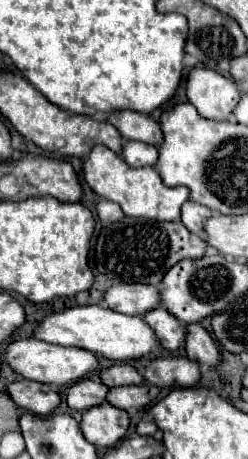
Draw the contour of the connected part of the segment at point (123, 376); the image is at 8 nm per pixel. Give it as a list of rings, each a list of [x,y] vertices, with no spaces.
[[[116,364],[104,372],[100,372],[100,380],[106,386],[136,386],[136,384],[144,384],[144,376],[128,364]]]

